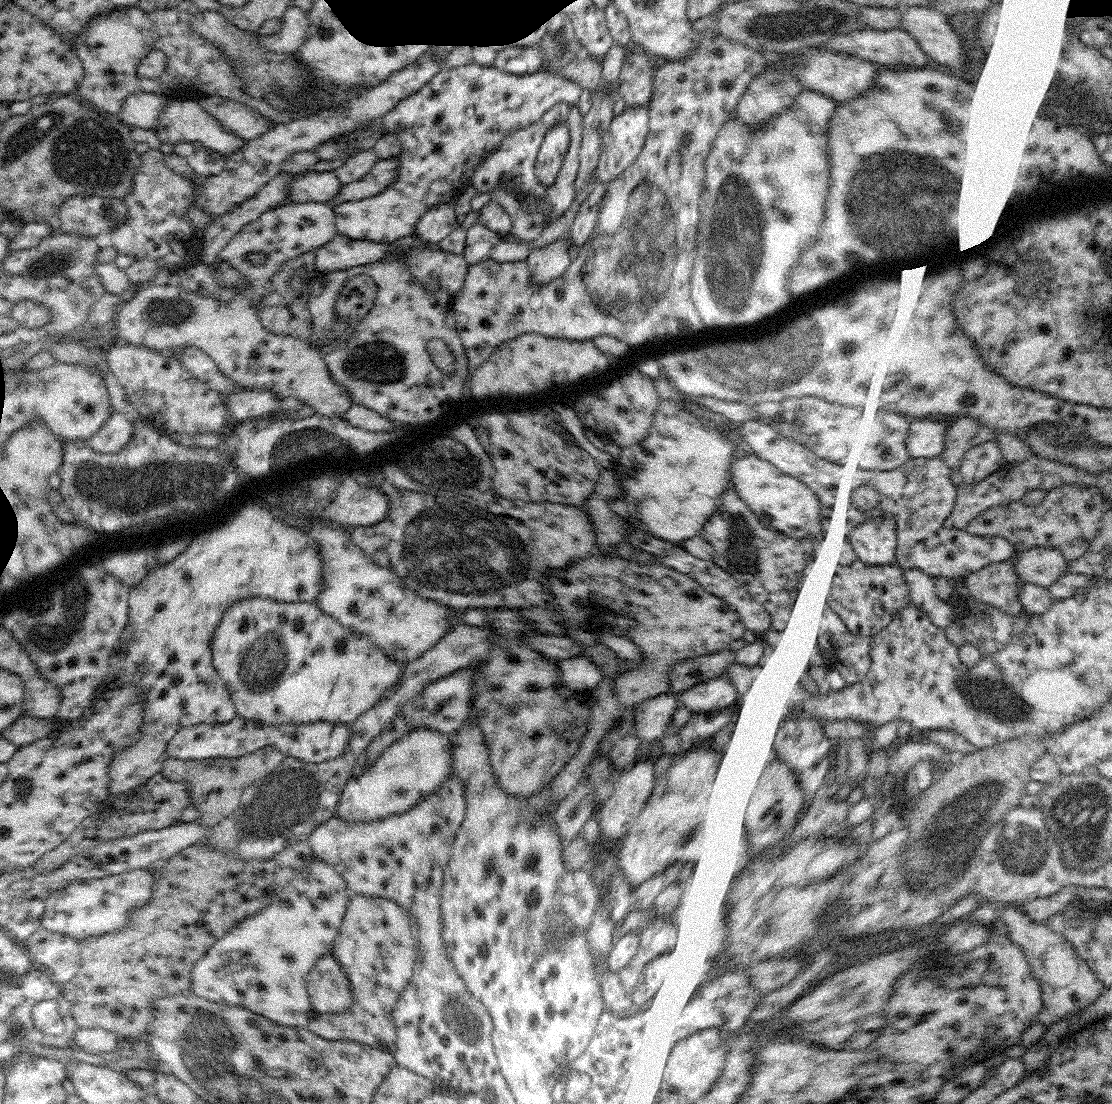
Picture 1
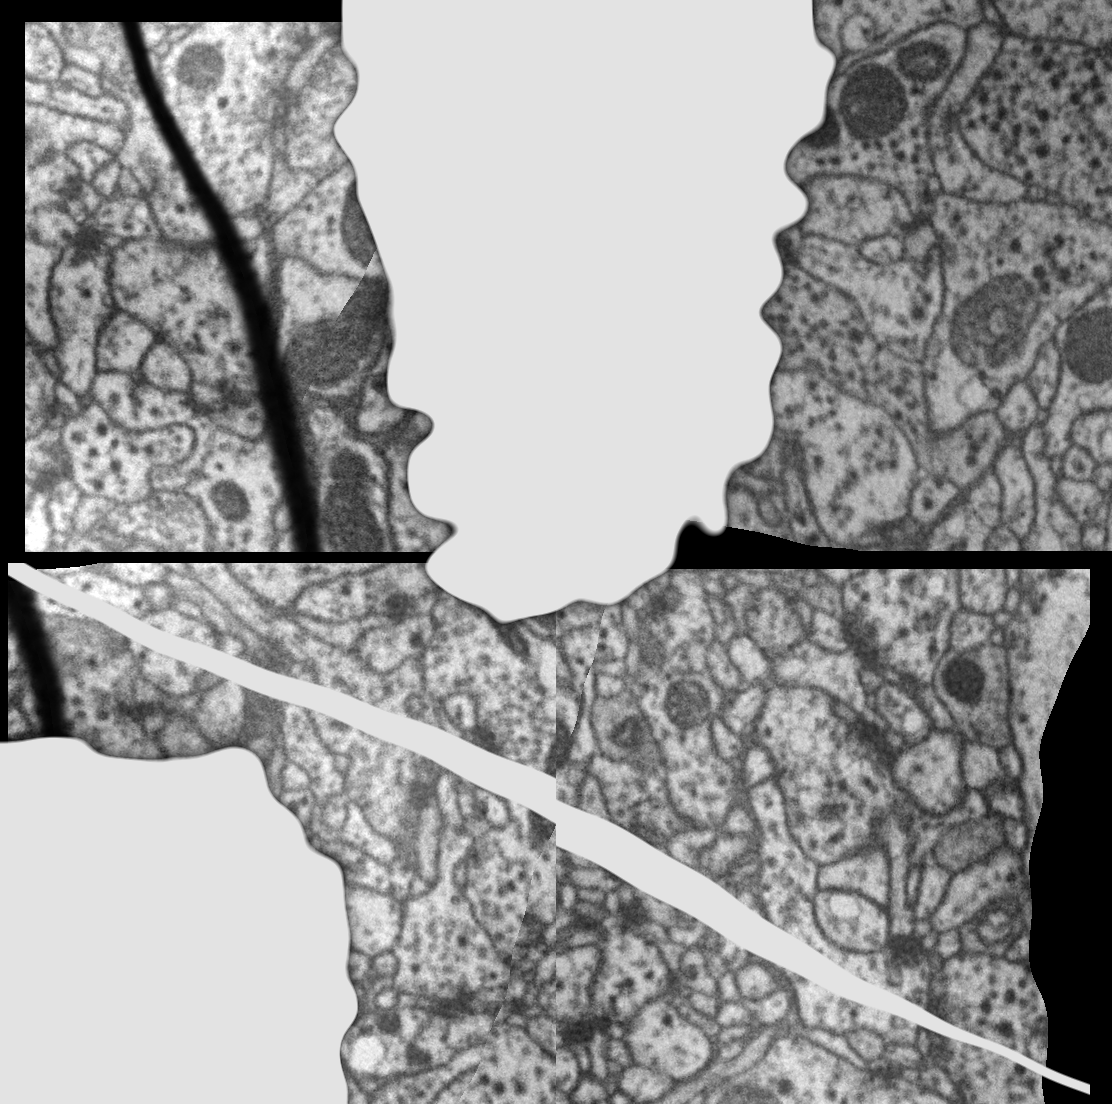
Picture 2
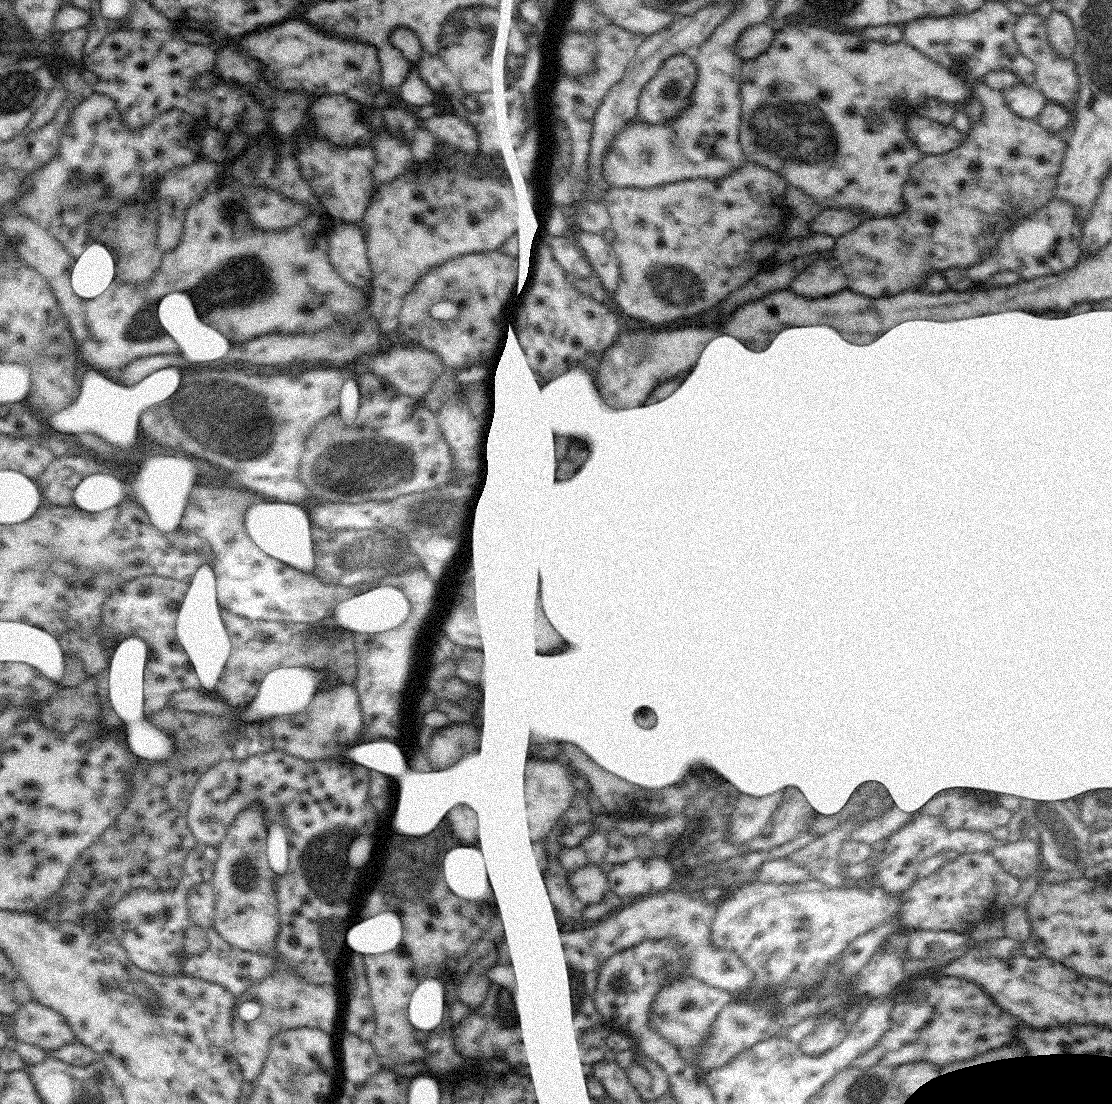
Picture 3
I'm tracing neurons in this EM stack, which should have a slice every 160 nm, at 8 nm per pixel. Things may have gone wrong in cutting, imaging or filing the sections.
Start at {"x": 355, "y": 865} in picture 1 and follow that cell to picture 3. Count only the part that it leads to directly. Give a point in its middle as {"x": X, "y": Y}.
{"x": 336, "y": 922}

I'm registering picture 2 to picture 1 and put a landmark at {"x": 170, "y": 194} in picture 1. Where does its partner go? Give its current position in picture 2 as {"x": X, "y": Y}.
{"x": 114, "y": 527}

